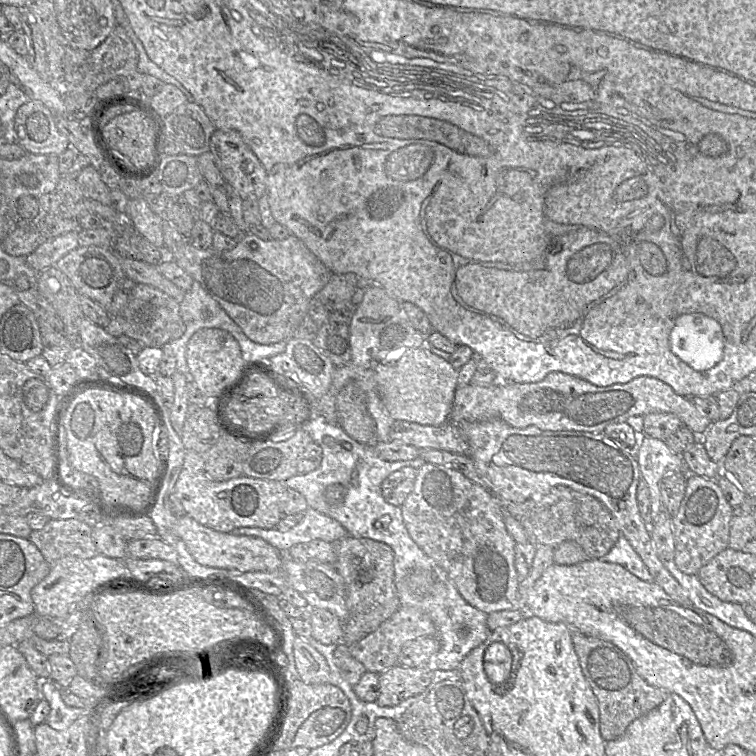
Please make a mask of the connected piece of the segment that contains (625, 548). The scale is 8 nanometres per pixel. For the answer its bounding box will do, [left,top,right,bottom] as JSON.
[601,534,654,582]

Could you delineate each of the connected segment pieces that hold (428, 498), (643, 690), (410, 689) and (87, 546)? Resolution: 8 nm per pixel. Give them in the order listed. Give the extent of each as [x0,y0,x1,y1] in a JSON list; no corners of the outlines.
[[400,463,521,614],[572,630,671,741],[379,665,433,707],[28,518,98,564]]

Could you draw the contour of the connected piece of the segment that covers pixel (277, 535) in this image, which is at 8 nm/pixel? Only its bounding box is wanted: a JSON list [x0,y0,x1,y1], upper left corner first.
[230,507,348,552]

